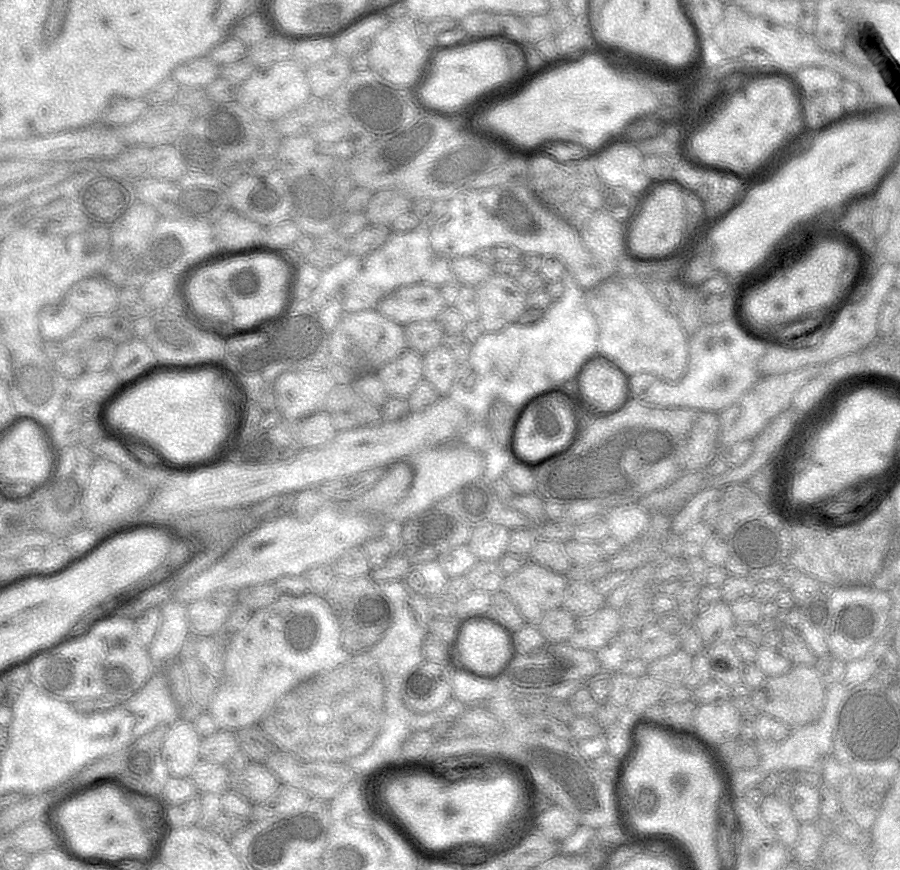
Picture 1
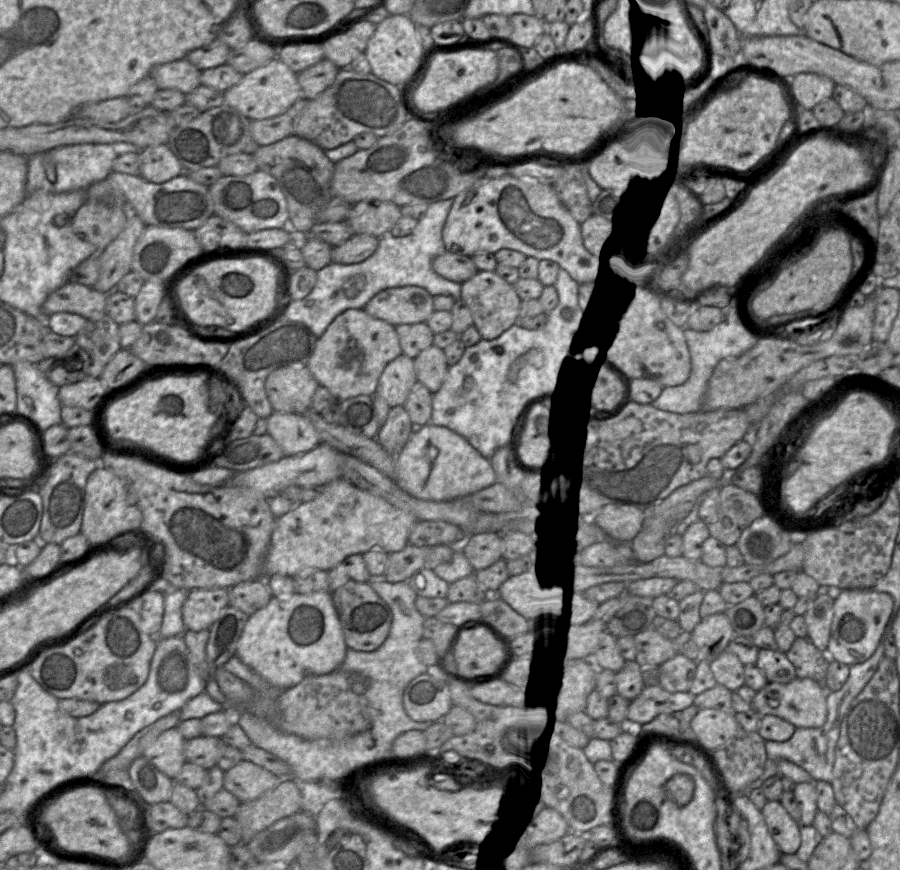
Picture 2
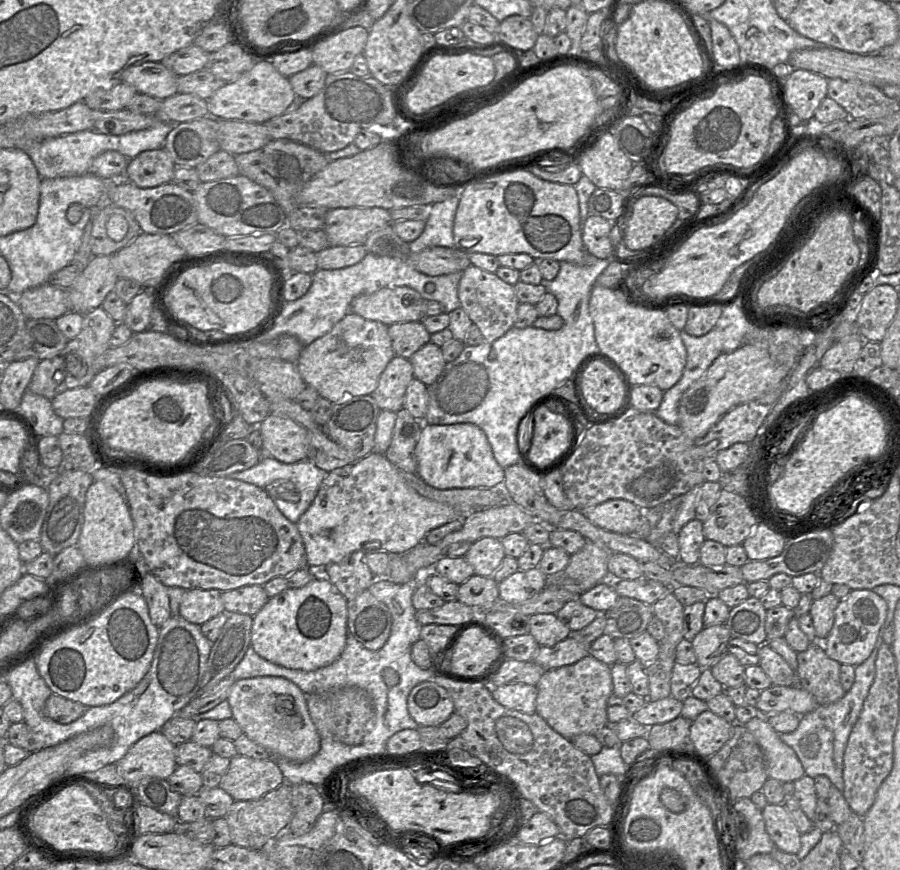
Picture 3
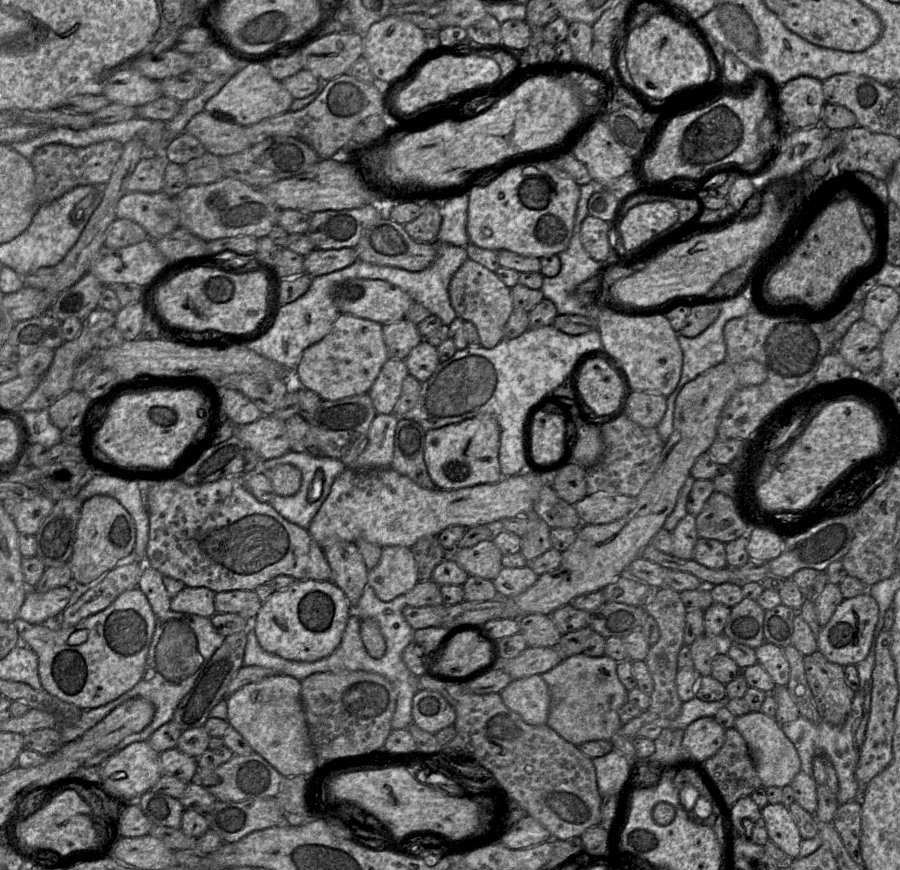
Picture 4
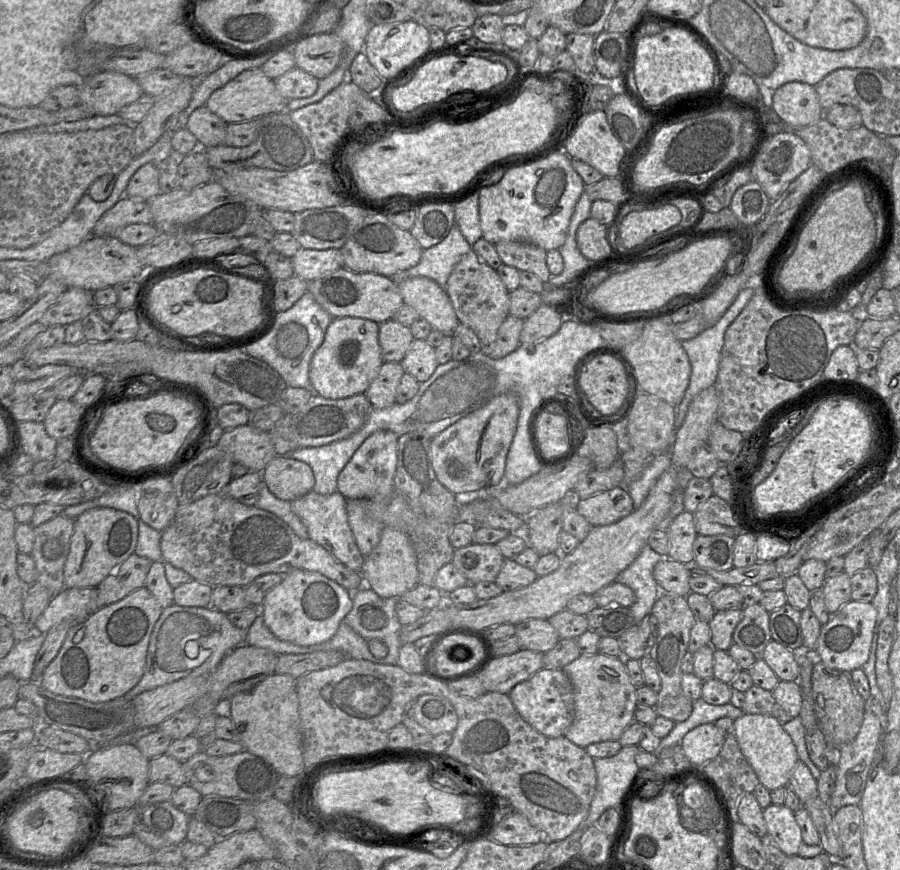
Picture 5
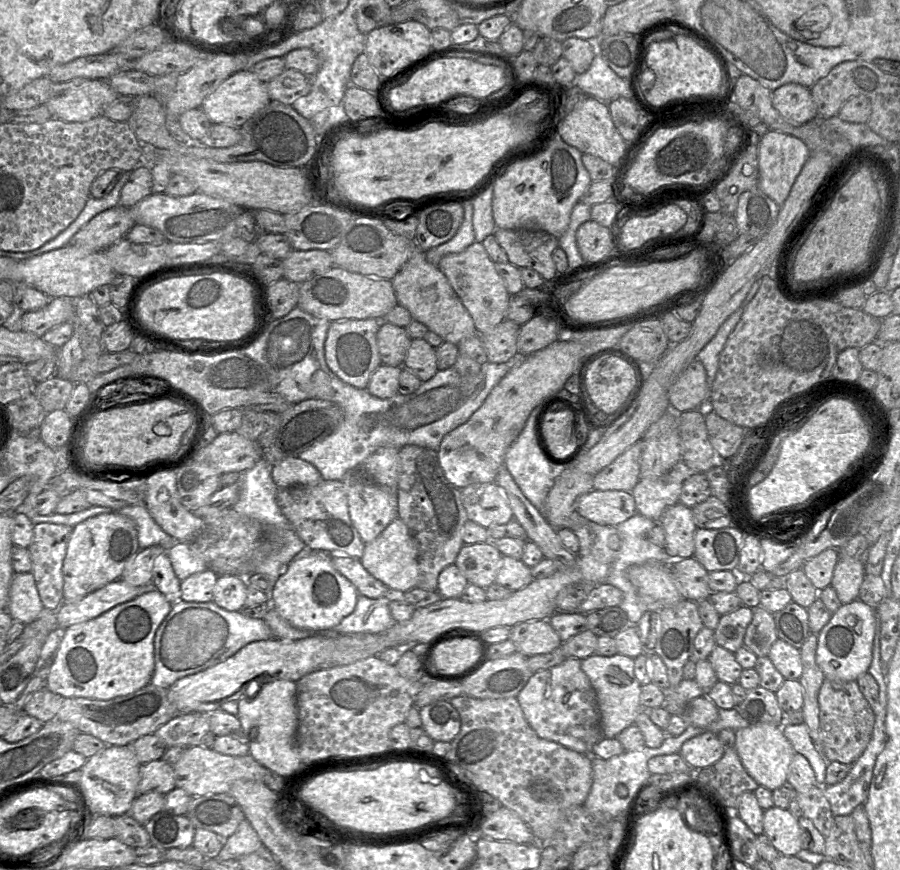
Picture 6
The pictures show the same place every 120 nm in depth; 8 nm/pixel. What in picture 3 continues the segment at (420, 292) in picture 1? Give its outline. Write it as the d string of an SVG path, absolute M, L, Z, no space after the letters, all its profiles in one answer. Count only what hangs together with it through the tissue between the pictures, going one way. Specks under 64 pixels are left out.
M385 287L355 297L350 311L387 326L400 322L422 322L425 317L425 299L410 287Z

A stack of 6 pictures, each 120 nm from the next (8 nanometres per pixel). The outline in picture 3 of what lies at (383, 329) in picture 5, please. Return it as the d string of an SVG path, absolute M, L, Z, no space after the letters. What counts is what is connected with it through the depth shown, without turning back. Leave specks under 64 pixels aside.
M421 321L394 323L388 326L395 355L410 359L422 346L430 342L430 333Z

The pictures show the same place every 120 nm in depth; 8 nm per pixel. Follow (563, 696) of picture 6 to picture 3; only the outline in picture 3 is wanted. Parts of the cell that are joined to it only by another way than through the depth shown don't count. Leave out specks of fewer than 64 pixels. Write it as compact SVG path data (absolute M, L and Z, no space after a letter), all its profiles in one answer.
M526 683L492 687L492 697L504 707L526 714L536 713L537 687Z

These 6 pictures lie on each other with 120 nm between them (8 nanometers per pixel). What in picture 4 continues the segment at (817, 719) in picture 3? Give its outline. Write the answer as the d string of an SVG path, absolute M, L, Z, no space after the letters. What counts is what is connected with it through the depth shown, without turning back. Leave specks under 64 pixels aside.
M878 637L876 638L872 639L867 657L855 665L857 667L860 685L859 689L855 692L851 711L842 725L831 725L823 720L821 722L812 722L802 716L799 716L793 722L781 725L783 733L793 743L799 755L801 771L805 774L812 776L814 757L827 757L831 761L839 782L839 791L836 795L839 804L861 799L861 788L857 782L855 772L870 716L872 673L875 664L875 649Z

